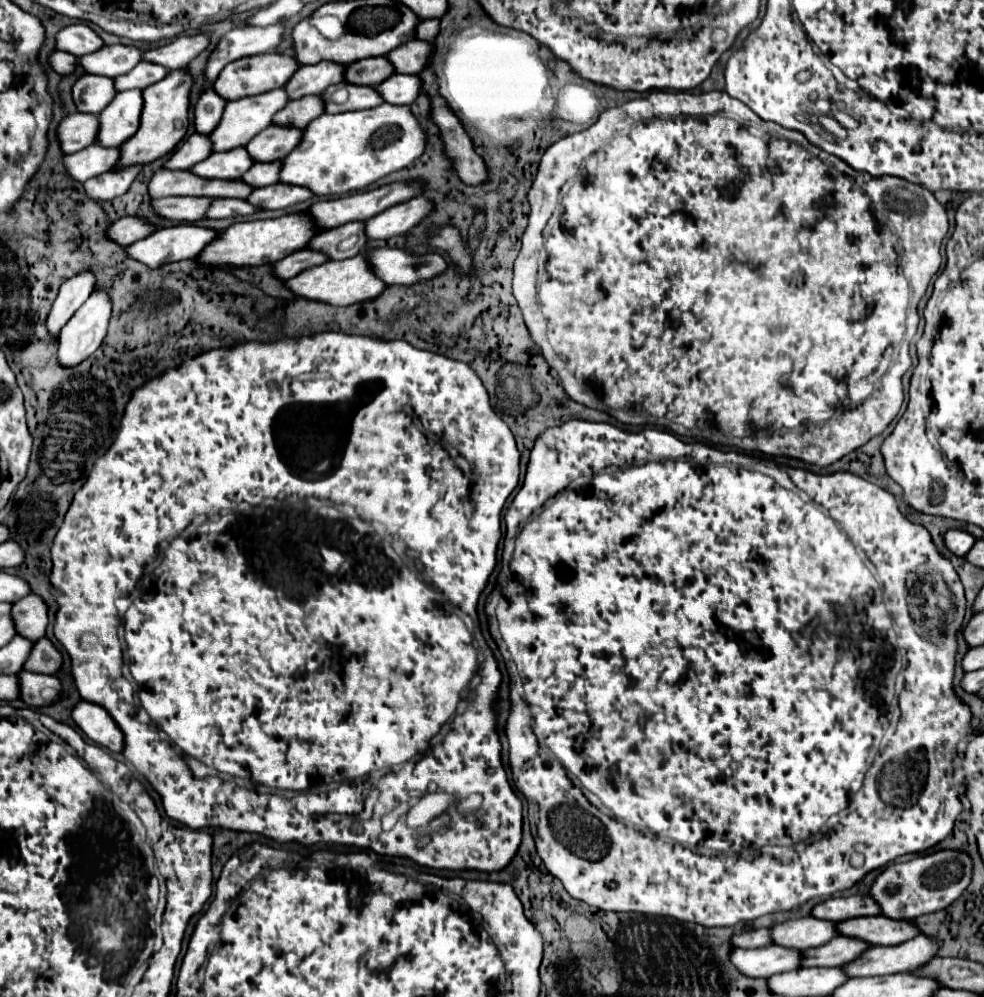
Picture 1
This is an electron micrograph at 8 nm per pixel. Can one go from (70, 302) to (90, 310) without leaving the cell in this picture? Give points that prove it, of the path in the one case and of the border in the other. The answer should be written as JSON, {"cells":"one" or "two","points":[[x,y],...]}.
{"cells":"two","points":[[57,338],[60,335],[60,330],[72,318],[76,310],[89,298],[95,287]]}

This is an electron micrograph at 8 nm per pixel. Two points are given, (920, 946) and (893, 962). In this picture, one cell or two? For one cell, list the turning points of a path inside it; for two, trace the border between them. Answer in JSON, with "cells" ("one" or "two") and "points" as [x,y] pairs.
{"cells":"one","points":[[907,959]]}

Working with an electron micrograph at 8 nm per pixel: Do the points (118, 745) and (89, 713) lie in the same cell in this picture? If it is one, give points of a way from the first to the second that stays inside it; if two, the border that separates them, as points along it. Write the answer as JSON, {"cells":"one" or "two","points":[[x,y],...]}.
{"cells":"one","points":[[108,728]]}

